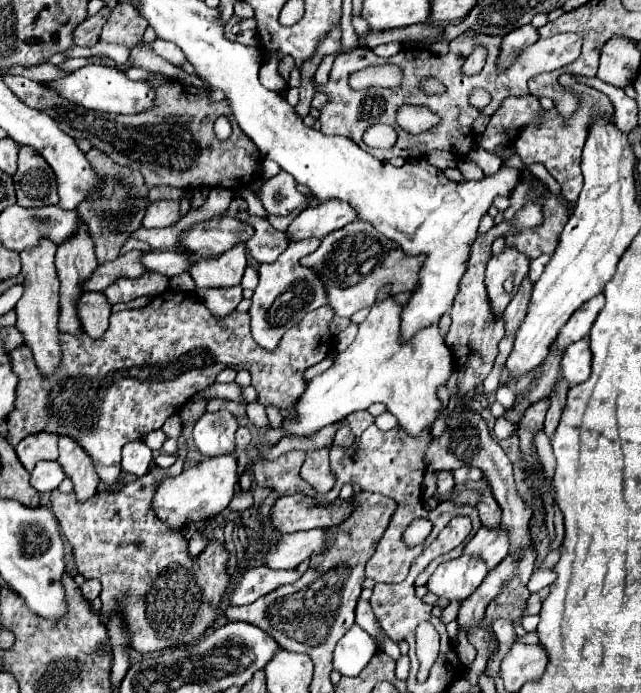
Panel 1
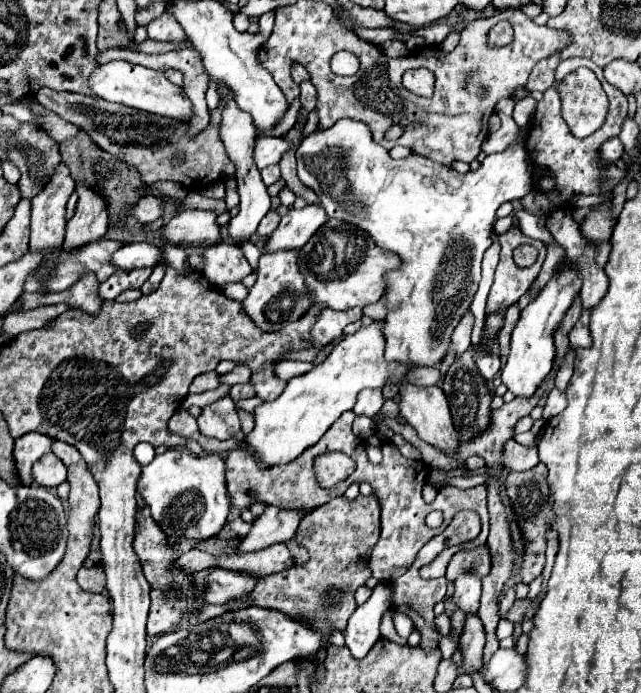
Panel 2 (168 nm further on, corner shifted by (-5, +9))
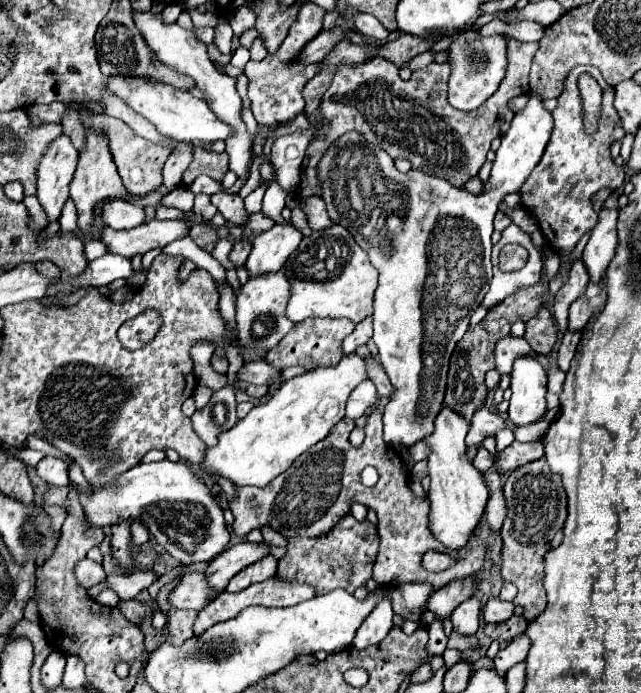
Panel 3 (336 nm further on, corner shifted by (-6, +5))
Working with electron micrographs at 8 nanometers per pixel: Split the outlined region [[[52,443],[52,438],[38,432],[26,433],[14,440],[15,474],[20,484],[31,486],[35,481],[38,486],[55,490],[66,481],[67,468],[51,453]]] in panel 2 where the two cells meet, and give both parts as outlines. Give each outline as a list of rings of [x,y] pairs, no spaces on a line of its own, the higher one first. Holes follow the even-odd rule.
[[[31,432],[21,435],[14,440],[13,458],[15,474],[18,475],[20,484],[31,486],[31,469],[33,463],[38,461],[42,455],[51,453],[53,439],[43,436],[42,433]]]
[[[46,453],[33,463],[31,478],[38,486],[55,490],[66,481],[67,468],[53,453]]]

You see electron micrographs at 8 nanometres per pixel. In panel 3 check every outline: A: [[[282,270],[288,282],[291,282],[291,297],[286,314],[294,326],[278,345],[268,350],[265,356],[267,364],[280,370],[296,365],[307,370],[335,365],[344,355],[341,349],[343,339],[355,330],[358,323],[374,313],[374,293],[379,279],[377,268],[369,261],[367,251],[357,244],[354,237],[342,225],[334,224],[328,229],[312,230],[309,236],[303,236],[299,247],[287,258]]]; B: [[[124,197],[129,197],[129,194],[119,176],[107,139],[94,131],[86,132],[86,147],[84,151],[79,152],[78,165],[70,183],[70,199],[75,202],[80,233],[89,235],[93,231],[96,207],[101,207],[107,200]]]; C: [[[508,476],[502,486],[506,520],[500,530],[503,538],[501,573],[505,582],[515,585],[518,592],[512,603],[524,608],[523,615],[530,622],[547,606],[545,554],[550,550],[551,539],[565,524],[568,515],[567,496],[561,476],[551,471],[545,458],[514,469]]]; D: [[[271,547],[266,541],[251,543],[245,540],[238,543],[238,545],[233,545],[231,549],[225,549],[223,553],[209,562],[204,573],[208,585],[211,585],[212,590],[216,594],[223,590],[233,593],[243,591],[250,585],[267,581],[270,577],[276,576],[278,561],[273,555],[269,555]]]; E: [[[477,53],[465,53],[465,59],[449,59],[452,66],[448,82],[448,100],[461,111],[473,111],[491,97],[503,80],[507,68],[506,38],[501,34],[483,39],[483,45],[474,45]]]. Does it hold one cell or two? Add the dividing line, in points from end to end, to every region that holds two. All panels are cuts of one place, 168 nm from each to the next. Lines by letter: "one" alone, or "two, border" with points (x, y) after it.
A: two, border (294, 324), (304, 318), (329, 316), (345, 317), (355, 326)
B: one
C: one
D: two, border (268, 554), (241, 568), (228, 581), (226, 589)
E: one

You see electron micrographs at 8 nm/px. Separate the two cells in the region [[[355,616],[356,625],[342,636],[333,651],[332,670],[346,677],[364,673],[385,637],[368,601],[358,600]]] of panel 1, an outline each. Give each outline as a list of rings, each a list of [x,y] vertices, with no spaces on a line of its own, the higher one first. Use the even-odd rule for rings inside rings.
[[[358,600],[355,616],[356,625],[373,638],[374,643],[377,643],[379,648],[382,647],[382,641],[385,637],[384,631],[381,629],[380,625],[378,625],[378,620],[368,601]]]
[[[354,625],[335,645],[332,670],[341,676],[359,676],[378,652],[378,644],[374,643],[373,638],[358,625]]]

